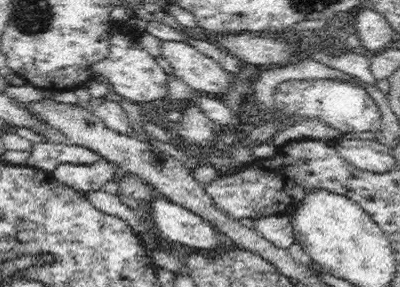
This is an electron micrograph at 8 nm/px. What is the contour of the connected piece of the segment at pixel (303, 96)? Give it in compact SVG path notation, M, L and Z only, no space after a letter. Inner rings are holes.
M290 79L282 85L278 85L278 89L274 93L274 103L278 114L286 114L295 119L297 117L318 119L338 128L343 133L352 133L352 131L376 133L381 127L380 108L370 94L359 85L358 80L312 79L312 81L300 81L299 79Z

